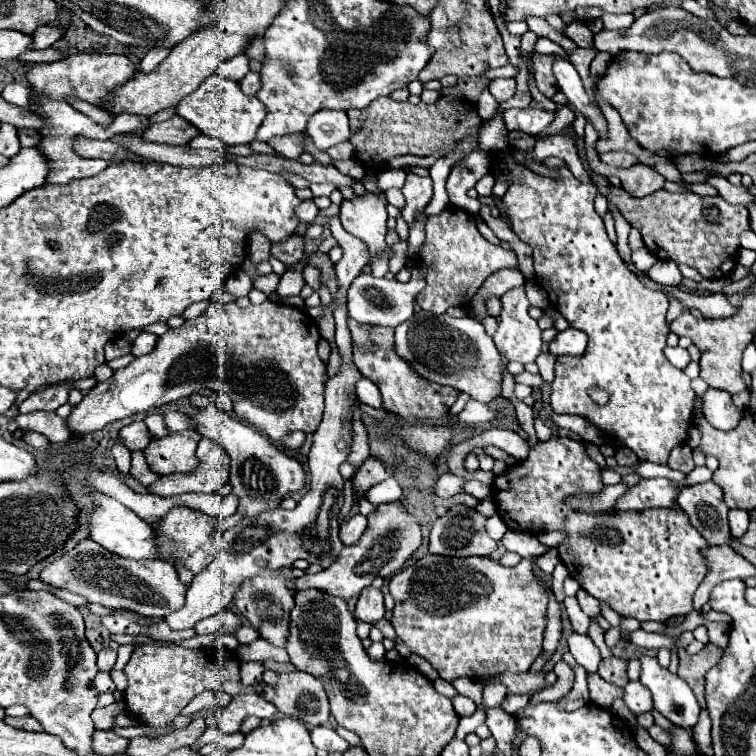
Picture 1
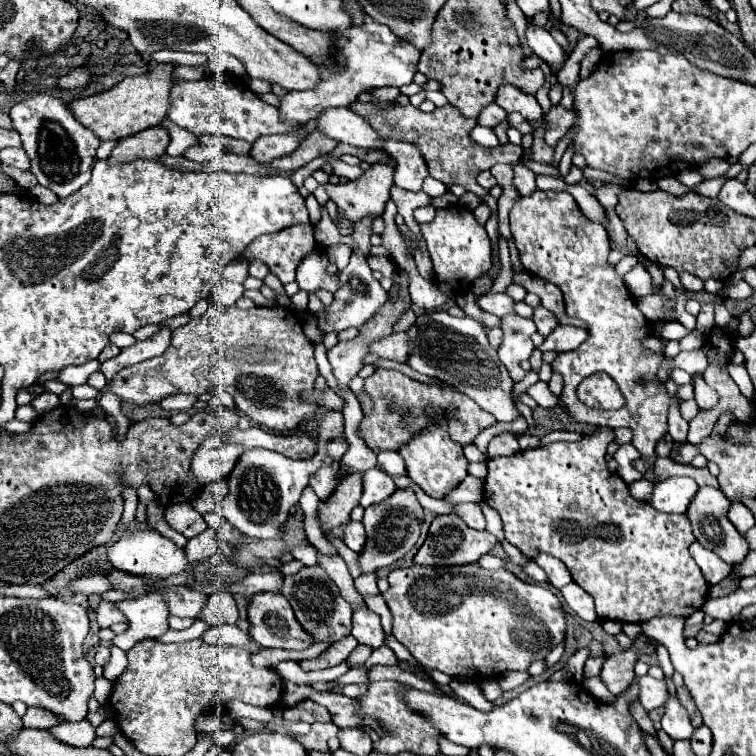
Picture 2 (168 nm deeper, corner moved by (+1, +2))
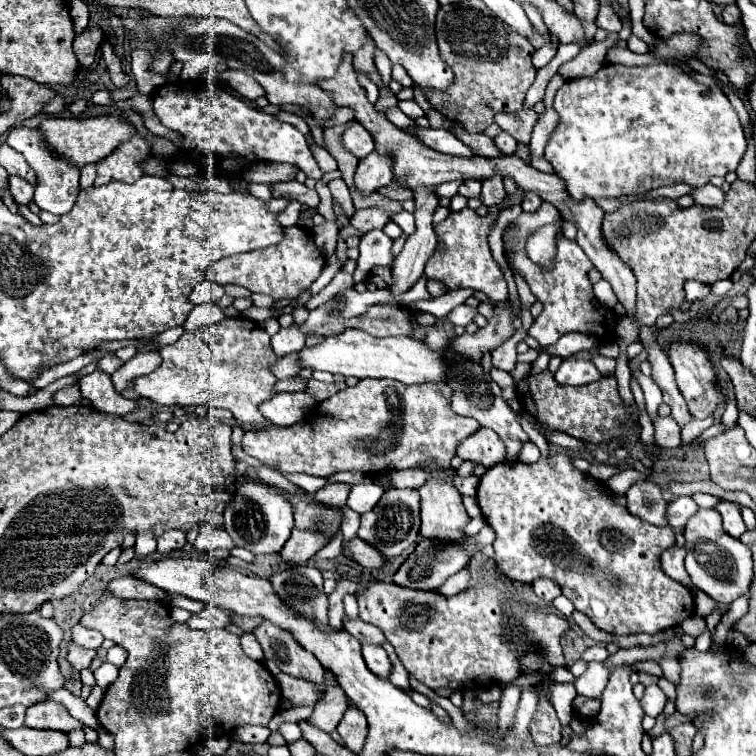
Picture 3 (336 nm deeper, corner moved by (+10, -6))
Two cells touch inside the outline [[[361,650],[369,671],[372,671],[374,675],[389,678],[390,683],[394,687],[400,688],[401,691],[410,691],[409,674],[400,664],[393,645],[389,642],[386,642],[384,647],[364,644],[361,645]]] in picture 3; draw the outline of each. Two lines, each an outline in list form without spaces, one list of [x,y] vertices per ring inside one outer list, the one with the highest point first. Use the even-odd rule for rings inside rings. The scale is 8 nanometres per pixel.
[[[386,642],[384,648],[393,666],[392,674],[389,676],[390,683],[392,683],[394,687],[400,688],[401,691],[410,691],[411,687],[408,681],[409,674],[403,665],[400,664],[398,656],[396,656],[394,652],[394,646]]]
[[[364,644],[361,645],[361,650],[369,671],[372,671],[374,675],[389,678],[392,674],[393,666],[385,648],[374,646],[374,644]]]

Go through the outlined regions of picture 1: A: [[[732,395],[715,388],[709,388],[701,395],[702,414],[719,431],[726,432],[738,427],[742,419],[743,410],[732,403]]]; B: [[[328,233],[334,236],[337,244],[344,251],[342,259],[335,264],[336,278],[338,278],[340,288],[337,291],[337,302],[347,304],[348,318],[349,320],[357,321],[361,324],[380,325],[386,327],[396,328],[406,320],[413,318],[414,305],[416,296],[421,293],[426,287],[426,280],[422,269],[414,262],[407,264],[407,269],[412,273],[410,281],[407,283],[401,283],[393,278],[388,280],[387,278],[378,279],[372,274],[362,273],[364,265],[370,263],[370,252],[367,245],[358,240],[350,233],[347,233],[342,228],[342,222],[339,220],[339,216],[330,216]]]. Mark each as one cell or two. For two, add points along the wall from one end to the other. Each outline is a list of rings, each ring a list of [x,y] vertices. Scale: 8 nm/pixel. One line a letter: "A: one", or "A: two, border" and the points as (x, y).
A: one
B: two, border (361, 272), (347, 288), (347, 303)

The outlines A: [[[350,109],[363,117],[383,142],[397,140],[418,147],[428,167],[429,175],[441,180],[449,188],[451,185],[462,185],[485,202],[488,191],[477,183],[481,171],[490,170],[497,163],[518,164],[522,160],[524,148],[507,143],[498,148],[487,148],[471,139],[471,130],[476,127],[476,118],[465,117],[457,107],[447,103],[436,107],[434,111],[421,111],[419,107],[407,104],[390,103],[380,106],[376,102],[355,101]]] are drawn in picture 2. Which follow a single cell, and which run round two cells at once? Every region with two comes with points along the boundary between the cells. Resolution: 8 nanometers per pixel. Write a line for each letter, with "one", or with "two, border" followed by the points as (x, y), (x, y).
A: one

